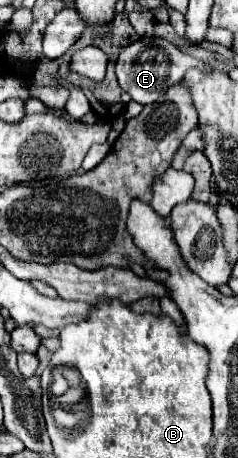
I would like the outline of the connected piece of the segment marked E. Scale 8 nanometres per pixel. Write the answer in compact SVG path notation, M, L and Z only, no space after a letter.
M140 39L134 41L132 45L124 47L118 55L116 61L116 77L120 87L140 105L150 105L154 103L162 93L166 93L166 89L178 81L182 81L184 73L188 69L200 69L200 71L210 71L210 67L198 59L188 55L186 51L180 51L178 47L174 47L170 41L166 39Z

